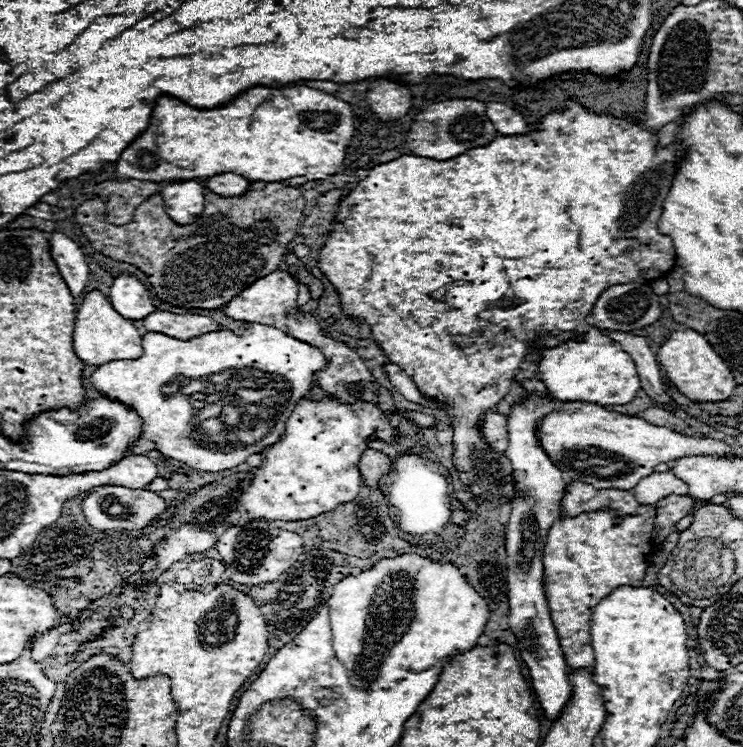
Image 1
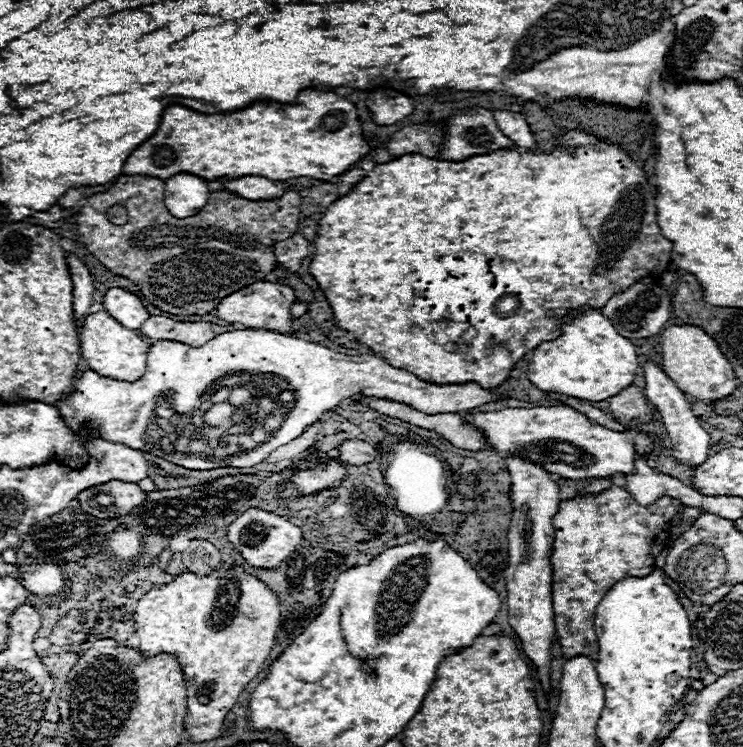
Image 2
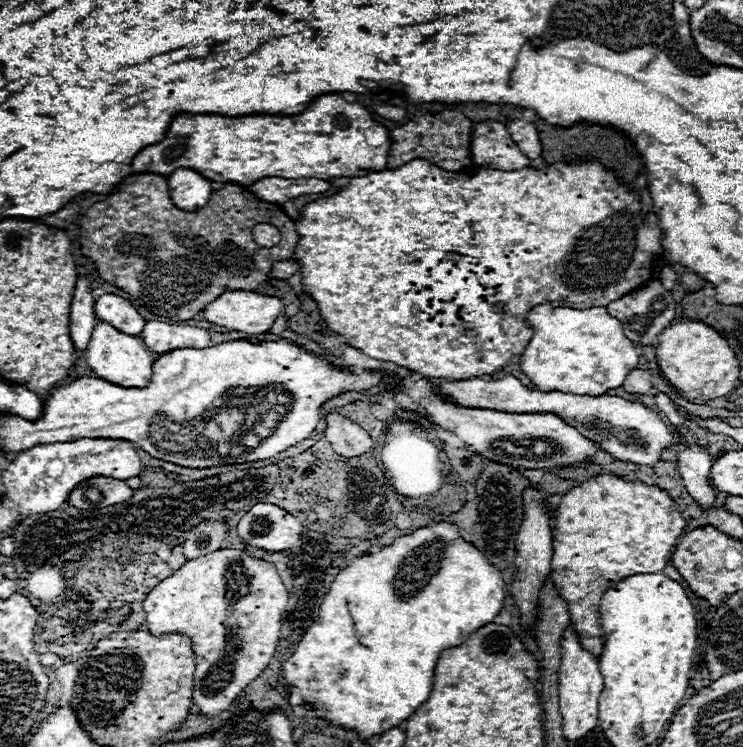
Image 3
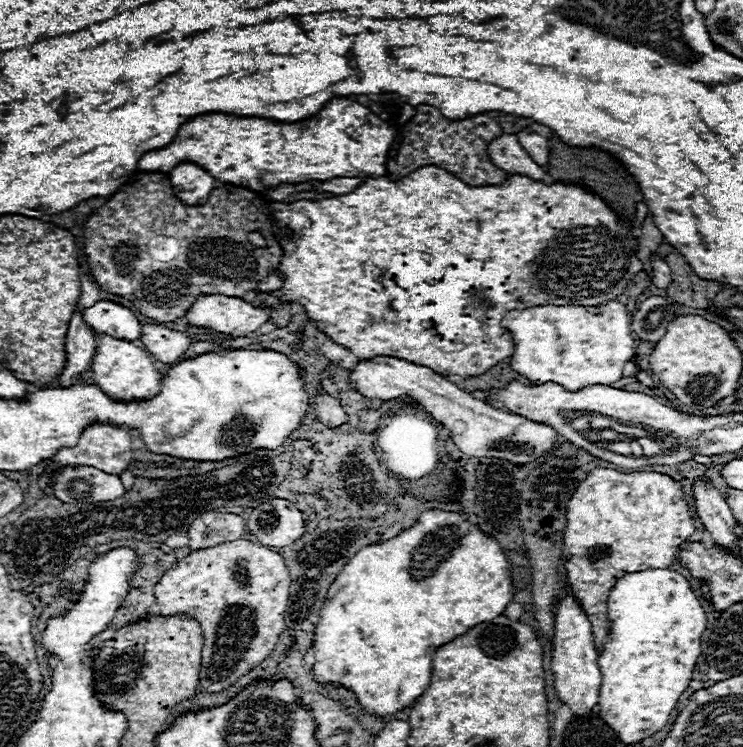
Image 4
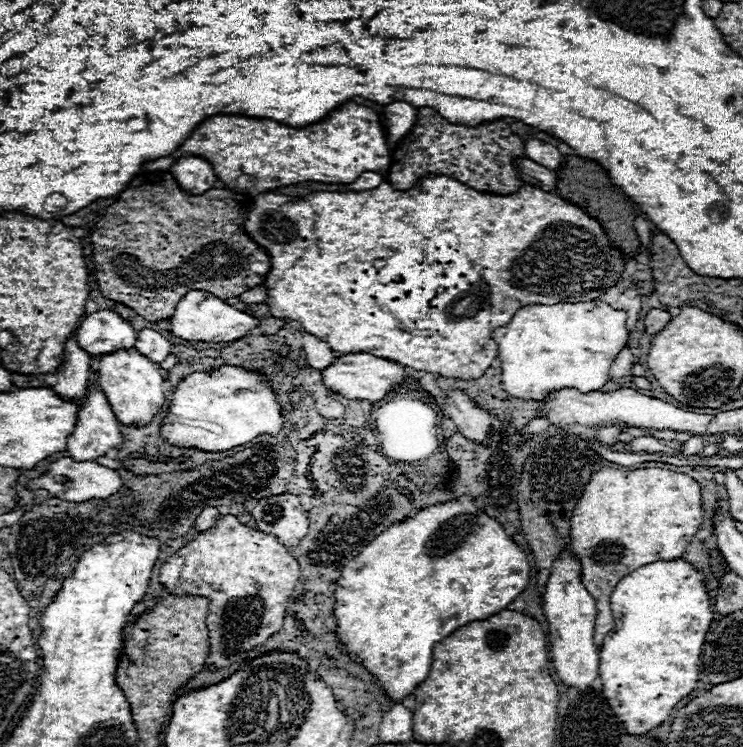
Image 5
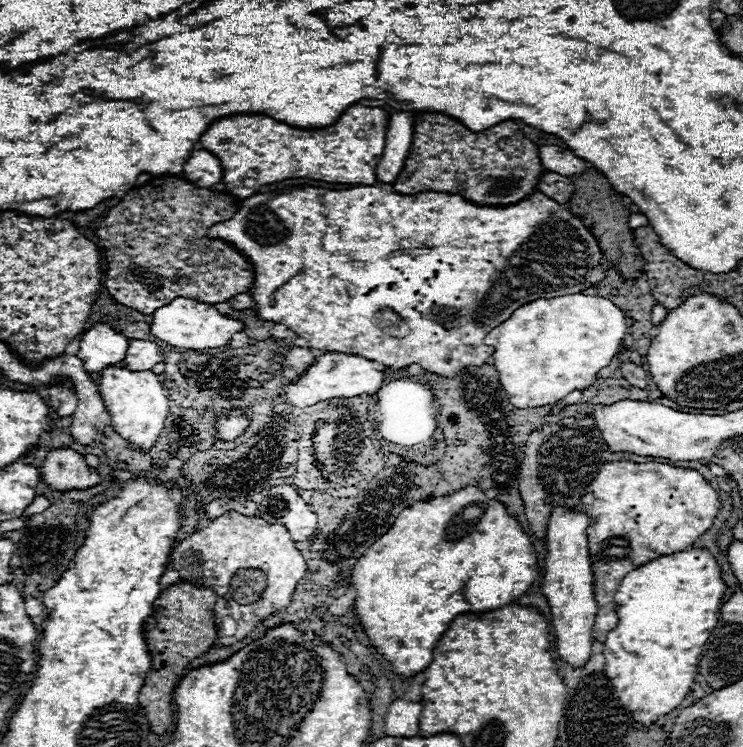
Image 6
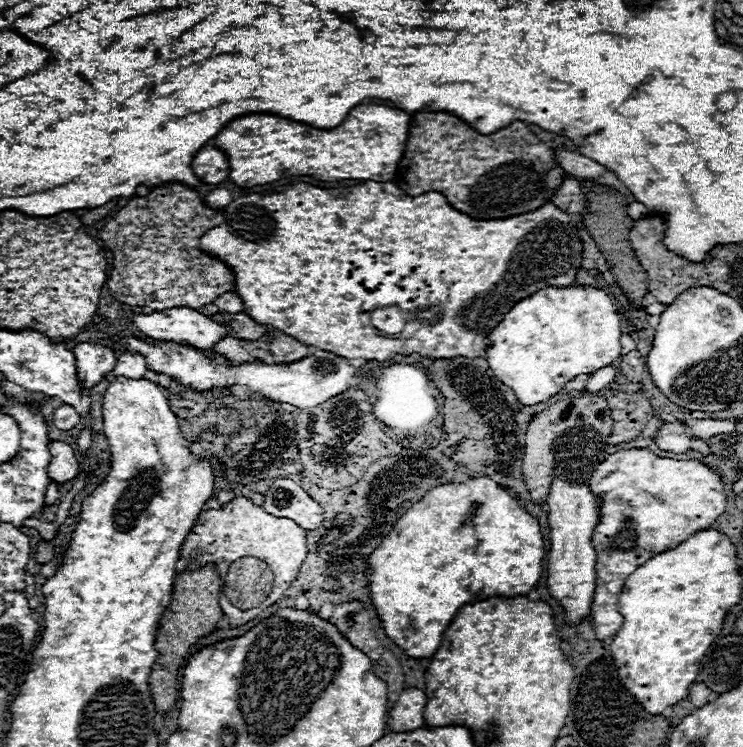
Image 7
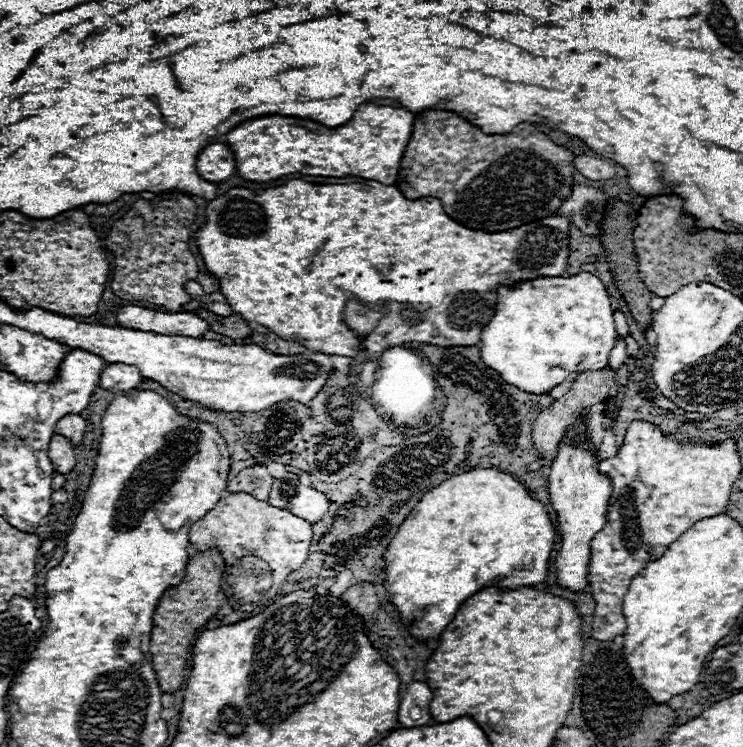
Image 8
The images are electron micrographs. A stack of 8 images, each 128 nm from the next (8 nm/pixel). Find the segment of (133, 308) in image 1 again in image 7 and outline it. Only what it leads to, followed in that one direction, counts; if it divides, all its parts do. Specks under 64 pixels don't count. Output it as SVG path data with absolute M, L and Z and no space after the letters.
M80 342L72 348L78 366L78 378L82 380L84 388L96 386L114 366L116 366L116 352L110 346L98 342Z

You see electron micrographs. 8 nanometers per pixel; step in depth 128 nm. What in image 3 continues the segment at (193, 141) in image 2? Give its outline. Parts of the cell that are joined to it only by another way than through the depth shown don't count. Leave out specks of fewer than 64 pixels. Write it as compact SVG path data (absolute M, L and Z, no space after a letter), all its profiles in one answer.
M324 94L312 100L308 110L286 116L286 114L248 114L248 116L218 116L218 114L178 114L162 142L142 148L130 164L132 172L154 172L170 176L178 168L190 168L212 182L236 182L248 186L258 178L318 178L332 180L336 176L356 176L358 170L384 170L388 156L388 142L382 146L368 146L364 132L378 122L372 120L370 112L360 104L350 104L338 94Z

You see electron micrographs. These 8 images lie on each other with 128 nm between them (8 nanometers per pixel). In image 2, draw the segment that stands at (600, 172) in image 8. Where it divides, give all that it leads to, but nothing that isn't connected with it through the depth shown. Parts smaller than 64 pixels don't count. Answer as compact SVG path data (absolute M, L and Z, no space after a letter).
M496 110L494 120L496 120L496 126L502 130L502 134L512 138L512 142L516 146L530 148L530 150L536 148L534 134L532 134L532 130L530 130L530 126L522 114L510 112L510 110Z

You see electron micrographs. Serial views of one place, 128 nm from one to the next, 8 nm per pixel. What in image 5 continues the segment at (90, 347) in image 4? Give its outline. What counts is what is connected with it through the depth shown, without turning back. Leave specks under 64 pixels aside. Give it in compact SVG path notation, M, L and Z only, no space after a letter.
M74 334L66 340L66 350L64 350L64 360L60 368L56 370L58 382L52 386L56 394L62 398L74 398L80 400L84 396L88 378L90 378L90 362L92 356L78 346Z

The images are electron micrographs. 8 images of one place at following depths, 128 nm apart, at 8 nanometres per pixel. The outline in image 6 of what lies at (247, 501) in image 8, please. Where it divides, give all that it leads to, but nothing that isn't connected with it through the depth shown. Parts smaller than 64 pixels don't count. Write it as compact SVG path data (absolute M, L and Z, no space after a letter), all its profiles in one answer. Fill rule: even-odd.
M234 510L210 520L206 528L202 528L200 534L192 534L184 538L170 554L170 562L174 570L178 572L180 580L192 582L196 586L204 586L216 592L218 600L214 606L214 622L218 630L218 644L232 646L240 640L244 640L262 620L272 616L274 612L284 610L290 604L290 598L294 594L294 588L298 580L306 572L306 562L302 554L296 550L290 534L280 524L268 524L258 516L242 516ZM238 570L260 570L266 576L266 590L262 592L262 598L252 604L238 604L230 594L230 582L236 576ZM234 618L236 620L236 632L232 636L226 636L222 632L222 620Z

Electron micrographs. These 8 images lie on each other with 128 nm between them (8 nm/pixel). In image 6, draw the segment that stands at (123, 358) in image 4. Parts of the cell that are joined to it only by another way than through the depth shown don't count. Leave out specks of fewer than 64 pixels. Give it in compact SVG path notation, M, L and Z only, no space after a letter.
M114 364L100 372L98 386L100 386L100 394L104 396L104 402L108 404L114 430L132 444L146 448L152 446L168 416L168 398L164 386L158 380L158 374L154 374L152 370L134 372L122 364Z

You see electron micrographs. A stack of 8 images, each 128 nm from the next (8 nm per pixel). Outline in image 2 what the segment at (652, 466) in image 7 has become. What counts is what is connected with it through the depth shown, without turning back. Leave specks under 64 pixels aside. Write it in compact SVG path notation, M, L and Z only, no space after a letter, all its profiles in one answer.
M612 486L596 496L576 496L574 500L560 502L554 522L556 530L556 542L552 552L552 608L554 608L554 622L556 632L562 644L562 656L574 658L574 656L586 656L590 660L598 658L598 638L594 632L594 608L604 598L604 594L622 578L644 578L654 570L656 556L666 548L668 544L668 528L670 520L676 514L676 508L672 504L672 498L664 496L656 500L652 506L642 508L630 492L624 488Z

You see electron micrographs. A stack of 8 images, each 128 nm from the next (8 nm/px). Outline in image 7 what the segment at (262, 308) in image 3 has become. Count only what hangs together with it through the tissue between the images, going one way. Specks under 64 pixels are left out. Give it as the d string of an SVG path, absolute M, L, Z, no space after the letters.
M188 306L168 308L168 310L152 312L152 314L134 314L134 324L142 334L146 334L152 340L180 342L180 344L196 346L200 350L212 350L214 344L218 344L222 338L228 336L228 328L224 324L218 324L212 318L208 318L206 314L202 314L194 308L188 308Z

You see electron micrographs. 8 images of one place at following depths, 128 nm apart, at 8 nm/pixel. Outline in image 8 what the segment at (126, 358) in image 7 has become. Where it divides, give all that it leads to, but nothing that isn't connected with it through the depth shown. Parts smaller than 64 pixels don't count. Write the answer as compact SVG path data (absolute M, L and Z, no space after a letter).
M108 364L100 376L100 386L112 390L114 394L128 392L142 382L142 374L136 366L128 364Z

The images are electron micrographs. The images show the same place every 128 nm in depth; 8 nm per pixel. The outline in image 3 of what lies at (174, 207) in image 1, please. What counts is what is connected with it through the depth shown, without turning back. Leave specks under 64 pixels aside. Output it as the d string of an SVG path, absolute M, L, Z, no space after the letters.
M176 170L168 176L170 198L180 210L198 210L212 194L210 180L196 174L194 170Z

